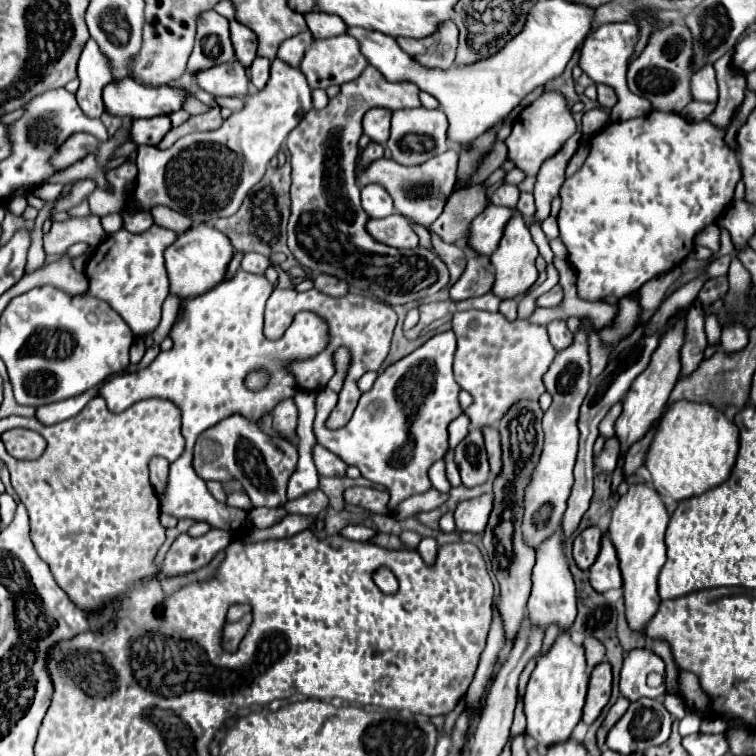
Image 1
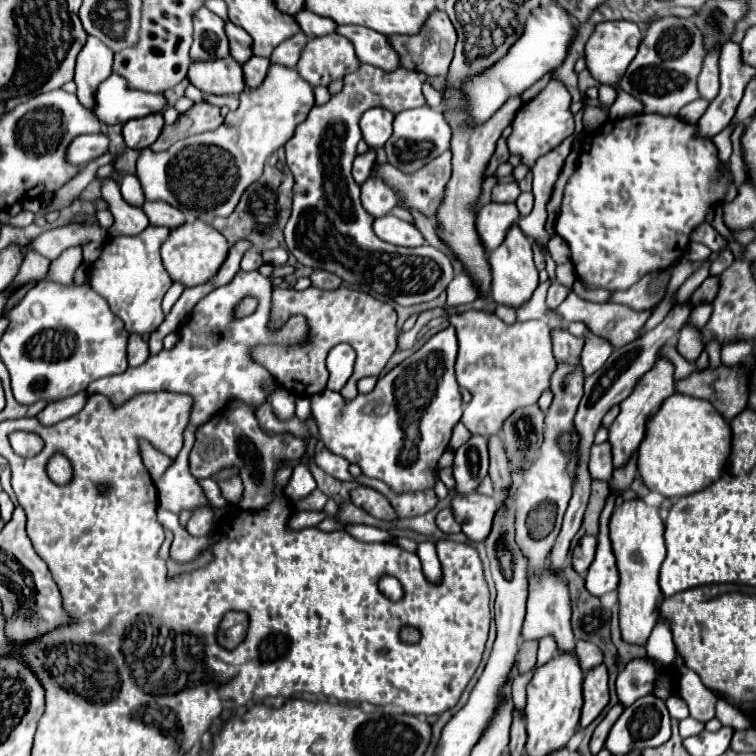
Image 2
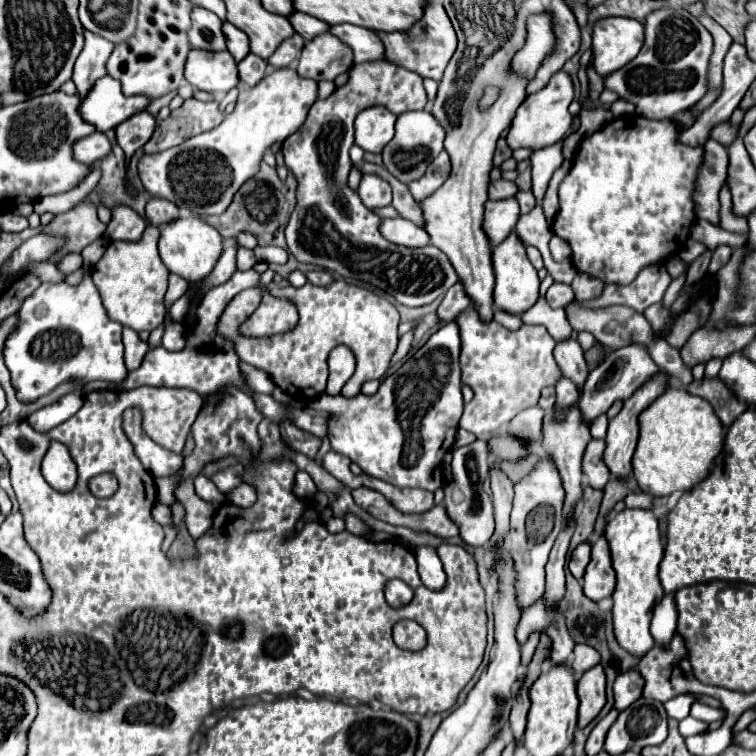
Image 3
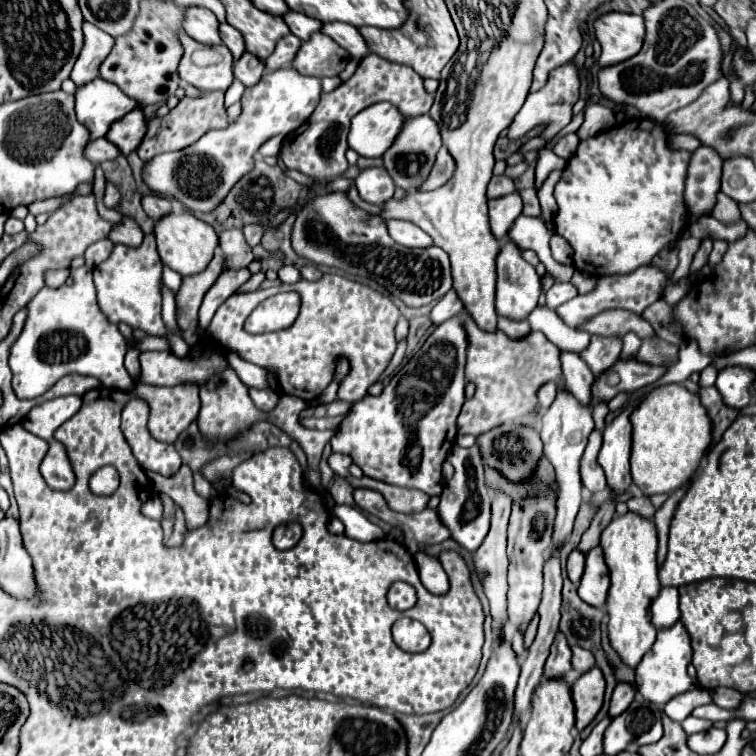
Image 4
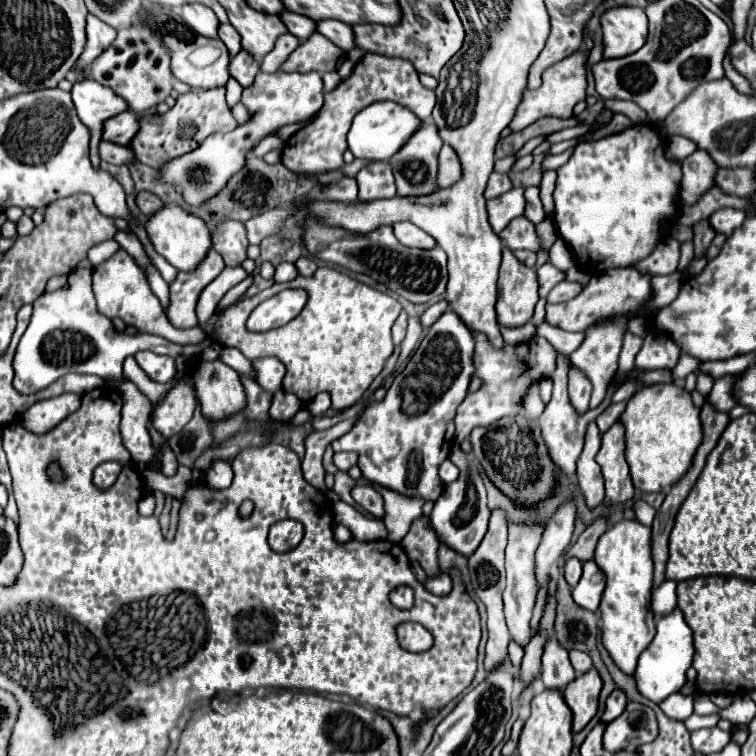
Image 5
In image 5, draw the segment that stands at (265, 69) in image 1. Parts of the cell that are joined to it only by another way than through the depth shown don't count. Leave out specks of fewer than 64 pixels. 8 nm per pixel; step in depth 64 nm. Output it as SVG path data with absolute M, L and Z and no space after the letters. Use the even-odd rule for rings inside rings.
M240 50L228 64L228 72L232 78L240 82L240 86L250 86L254 82L254 76L260 72L260 64L246 52Z

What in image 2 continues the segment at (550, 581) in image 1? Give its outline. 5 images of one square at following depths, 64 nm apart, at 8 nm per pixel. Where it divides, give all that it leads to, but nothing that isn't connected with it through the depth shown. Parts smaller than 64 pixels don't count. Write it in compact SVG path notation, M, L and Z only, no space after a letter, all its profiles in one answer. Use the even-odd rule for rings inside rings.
M546 564L546 576L530 582L530 596L526 604L526 618L522 626L524 640L540 640L544 636L552 636L558 644L558 650L574 650L574 634L570 628L570 594L564 574L552 574Z

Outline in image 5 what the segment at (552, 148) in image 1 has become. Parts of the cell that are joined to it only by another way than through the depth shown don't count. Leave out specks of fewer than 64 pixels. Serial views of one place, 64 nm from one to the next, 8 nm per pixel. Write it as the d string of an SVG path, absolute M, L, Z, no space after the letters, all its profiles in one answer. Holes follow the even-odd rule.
M578 50L578 52L570 54L568 58L552 64L548 70L544 70L542 86L536 90L524 90L524 100L516 108L516 114L514 114L508 128L512 132L520 132L544 116L570 118L572 108L586 98L586 86L588 86L588 82L586 82L586 60L588 60L588 54L590 54L588 50Z

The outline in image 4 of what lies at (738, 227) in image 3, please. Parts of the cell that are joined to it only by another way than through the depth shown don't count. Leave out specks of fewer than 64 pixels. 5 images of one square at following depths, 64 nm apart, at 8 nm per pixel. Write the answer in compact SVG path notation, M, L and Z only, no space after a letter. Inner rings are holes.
M722 192L718 194L718 202L716 202L712 214L714 214L716 218L724 220L724 222L734 222L734 220L740 218L740 210L738 210L736 202L732 202L732 200L730 200L726 194L722 194Z

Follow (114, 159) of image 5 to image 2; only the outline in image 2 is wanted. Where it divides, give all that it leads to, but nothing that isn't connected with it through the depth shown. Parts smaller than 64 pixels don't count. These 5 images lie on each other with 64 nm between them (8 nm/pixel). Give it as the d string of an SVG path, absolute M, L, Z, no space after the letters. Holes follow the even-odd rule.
M84 134L72 140L68 148L68 162L84 166L106 152L108 152L108 138L104 134Z

